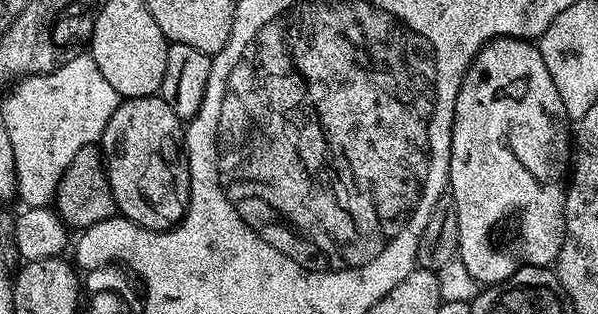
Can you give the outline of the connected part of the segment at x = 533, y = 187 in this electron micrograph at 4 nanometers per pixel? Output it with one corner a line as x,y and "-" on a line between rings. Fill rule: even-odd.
493,38
487,42
474,58
474,62
462,77
462,87
456,96
454,105
454,130
450,134
450,176
448,179
448,193
456,204
456,220
458,221
458,257
464,268
472,272
472,276
479,284
493,284
508,280
517,272
518,267
527,266
553,267
558,260
559,248
562,246
562,236
566,228
566,187
568,185
568,167
572,162
572,130
564,112
564,104
560,100
560,92
556,92
556,84
552,84
552,76
548,76
548,68
544,65
544,56
540,56
537,45
525,38
-
510,226
518,230
518,239
514,242
514,250
502,246
502,238
498,229

